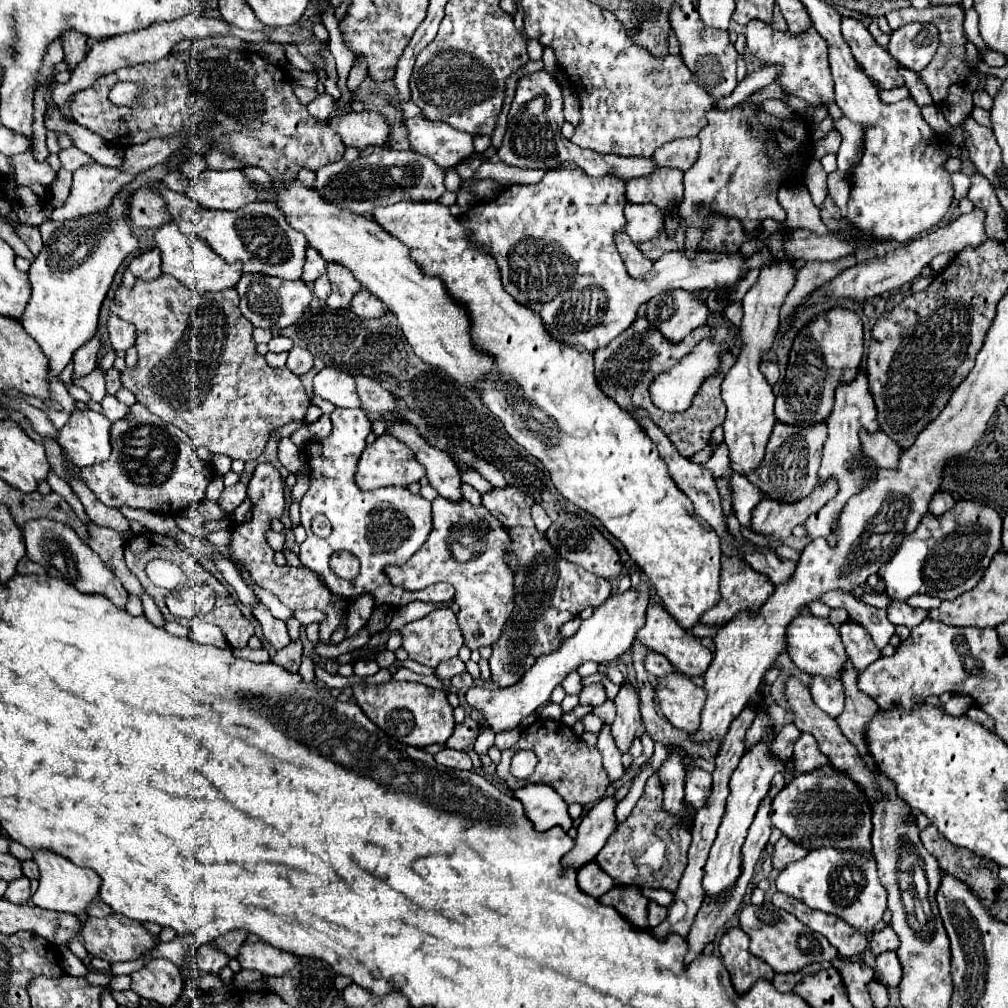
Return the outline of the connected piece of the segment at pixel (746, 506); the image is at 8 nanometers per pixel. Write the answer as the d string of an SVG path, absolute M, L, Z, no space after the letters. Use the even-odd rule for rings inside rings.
M733 473L731 475L731 493L733 493L733 509L737 513L737 519L743 527L751 529L751 511L753 511L753 501L761 501L761 489L751 485L747 477Z

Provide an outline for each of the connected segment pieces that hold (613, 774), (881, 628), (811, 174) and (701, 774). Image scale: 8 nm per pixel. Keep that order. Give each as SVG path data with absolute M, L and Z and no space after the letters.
M603 725L599 739L597 739L597 749L603 757L603 767L607 769L607 775L611 781L621 779L623 775L623 763L621 763L621 751L615 745L615 739L611 735L611 725Z
M829 593L823 599L823 603L829 605L831 609L835 609L835 607L847 609L849 617L855 623L859 623L863 629L867 629L867 633L873 637L873 641L879 649L883 649L889 643L889 637L895 633L895 625L887 619L885 609L871 607L851 593Z
M815 157L811 159L809 167L807 167L807 173L805 173L805 185L807 185L807 191L813 199L813 203L821 209L825 197L827 197L827 173L821 165L821 161Z
M687 765L685 771L685 801L689 801L695 809L707 801L707 793L711 793L711 773L697 767Z

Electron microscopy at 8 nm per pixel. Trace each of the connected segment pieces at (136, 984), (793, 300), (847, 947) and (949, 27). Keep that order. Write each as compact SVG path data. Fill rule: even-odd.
M151 959L143 969L131 973L131 989L143 999L155 999L169 1007L183 993L183 975L177 965L167 959Z
M853 255L837 259L837 261L811 261L811 263L805 263L805 267L797 273L797 281L795 281L793 289L787 293L785 303L781 305L779 319L785 321L787 317L791 317L795 307L801 305L817 287L825 285L827 281L837 277L843 269L853 267L855 263L857 263L857 259Z
M777 891L773 895L773 905L793 913L811 931L825 935L829 939L829 943L833 947L837 947L839 955L843 955L843 957L853 957L867 947L865 933L855 933L855 929L851 931L851 925L847 925L845 921L839 921L839 917L831 917L829 913L809 909L801 901L795 901L795 897L789 897L789 895Z
M933 5L933 7L927 7L927 9L905 7L905 9L891 11L885 17L887 17L891 29L899 29L899 27L903 27L907 23L913 23L913 21L929 21L929 23L937 25L937 29L939 29L939 46L933 57L933 61L919 73L919 77L927 85L927 89L929 89L935 105L941 105L945 101L947 87L949 85L953 85L953 83L967 83L971 71L963 65L965 43L967 41L963 37L963 17L965 17L965 13L963 13L963 7L961 5Z

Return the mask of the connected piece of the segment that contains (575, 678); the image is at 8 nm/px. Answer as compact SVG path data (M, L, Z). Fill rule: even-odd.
M577 670L571 671L569 675L563 680L561 686L568 695L578 695L583 689L582 678Z

